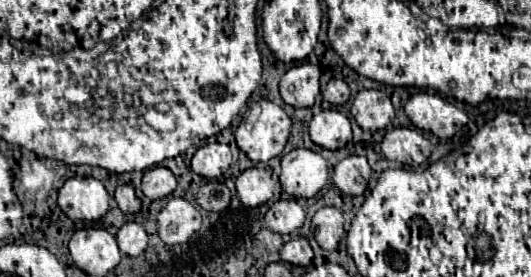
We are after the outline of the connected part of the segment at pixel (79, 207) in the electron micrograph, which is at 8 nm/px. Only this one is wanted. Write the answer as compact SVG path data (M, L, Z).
M74 176L60 188L58 206L70 220L98 220L108 212L110 198L100 180Z

